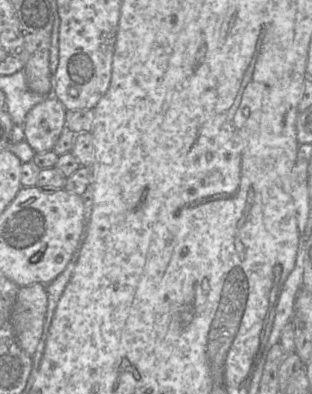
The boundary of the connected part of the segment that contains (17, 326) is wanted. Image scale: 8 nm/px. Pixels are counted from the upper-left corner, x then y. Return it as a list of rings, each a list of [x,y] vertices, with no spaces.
[[[33,283],[19,288],[11,321],[19,346],[29,356],[34,355],[41,340],[47,307],[46,285]]]

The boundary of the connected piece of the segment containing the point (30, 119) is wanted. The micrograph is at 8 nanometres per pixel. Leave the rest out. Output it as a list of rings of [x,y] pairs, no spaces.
[[[53,95],[36,104],[24,121],[25,138],[35,153],[53,150],[65,127],[67,109]]]

